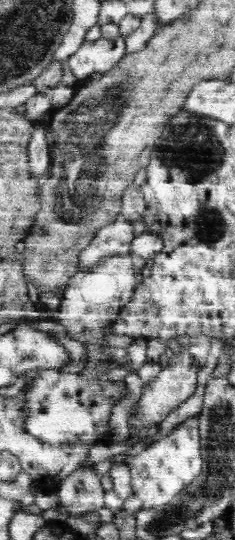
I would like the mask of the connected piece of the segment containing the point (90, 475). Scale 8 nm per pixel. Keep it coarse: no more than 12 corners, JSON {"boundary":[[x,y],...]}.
{"boundary":[[93,465],[74,472],[56,487],[61,510],[42,515],[50,524],[66,515],[104,507]]}

